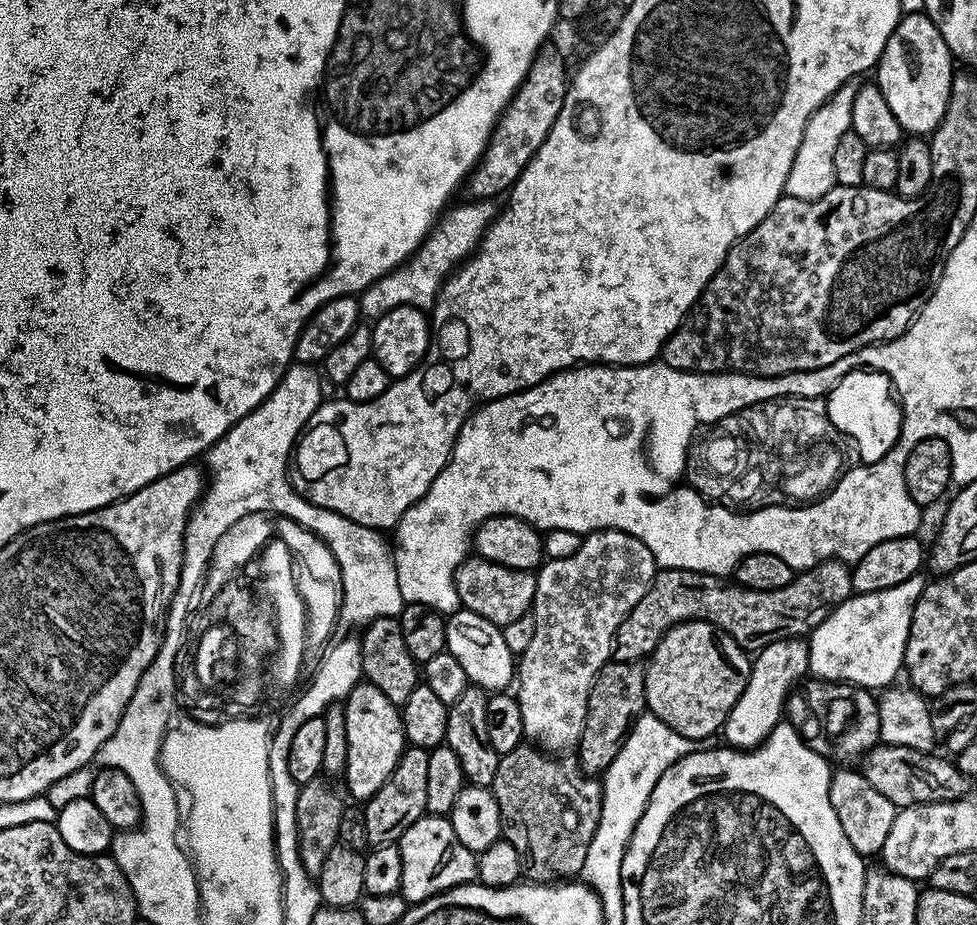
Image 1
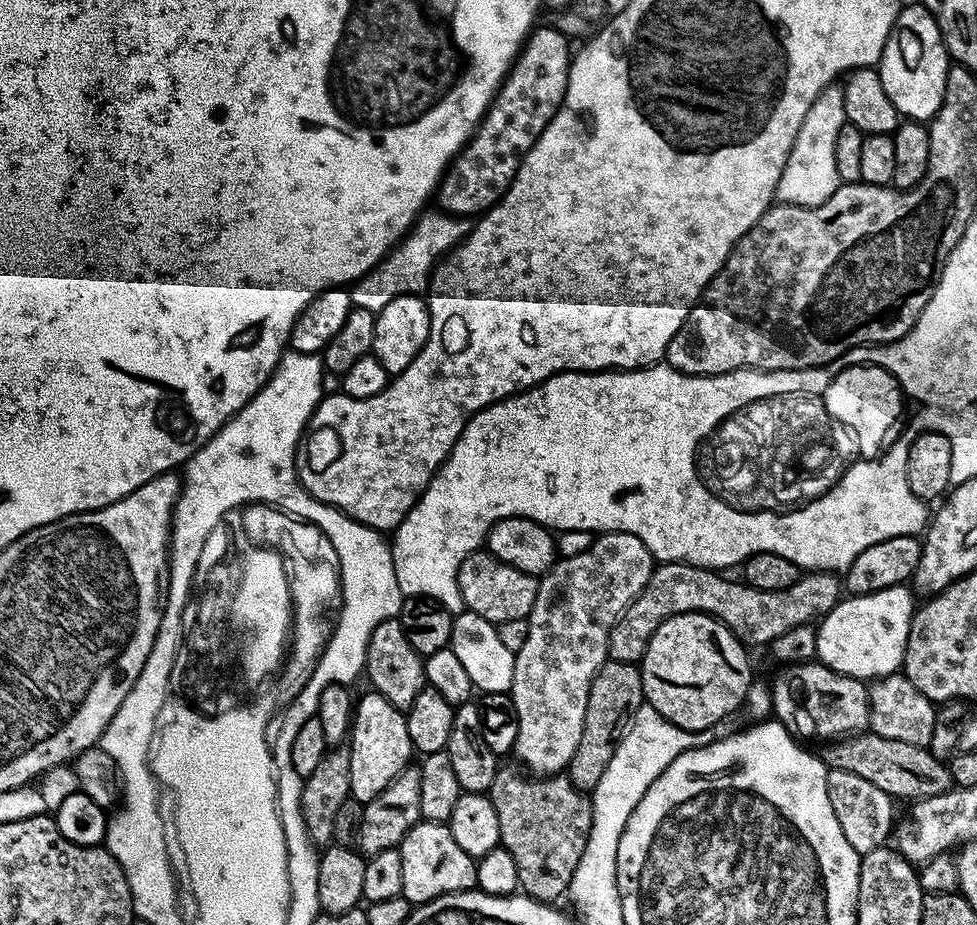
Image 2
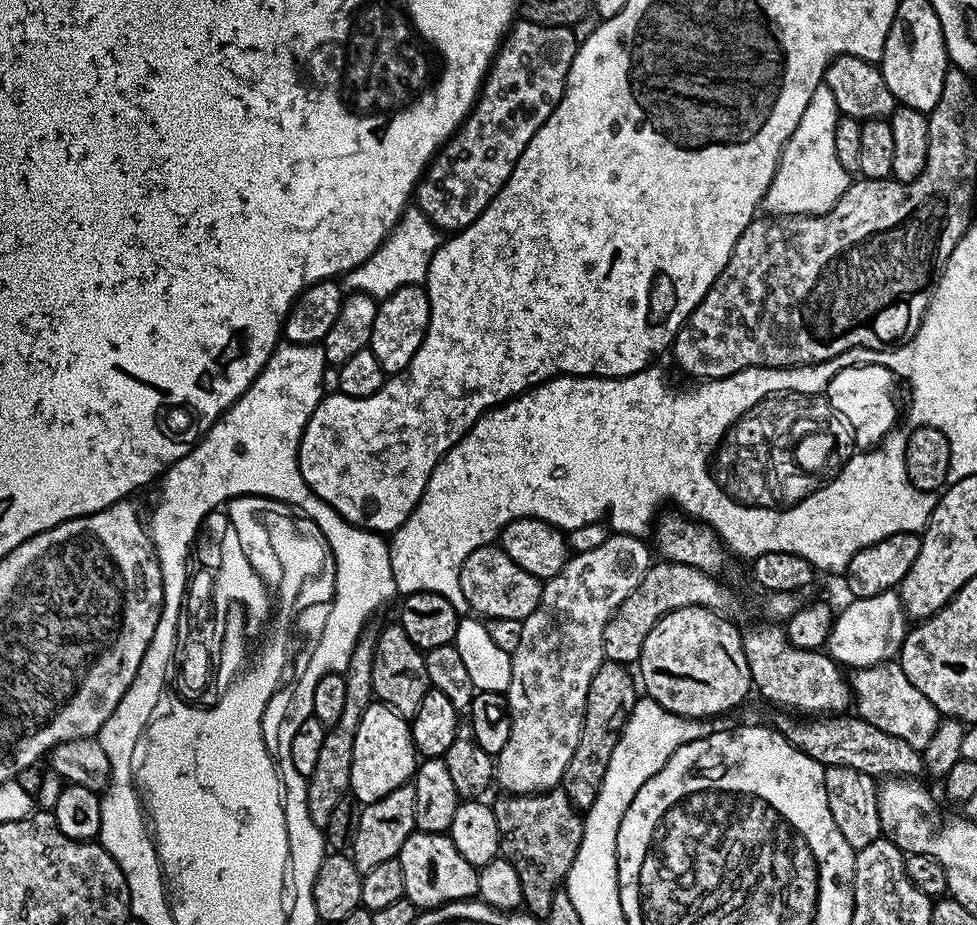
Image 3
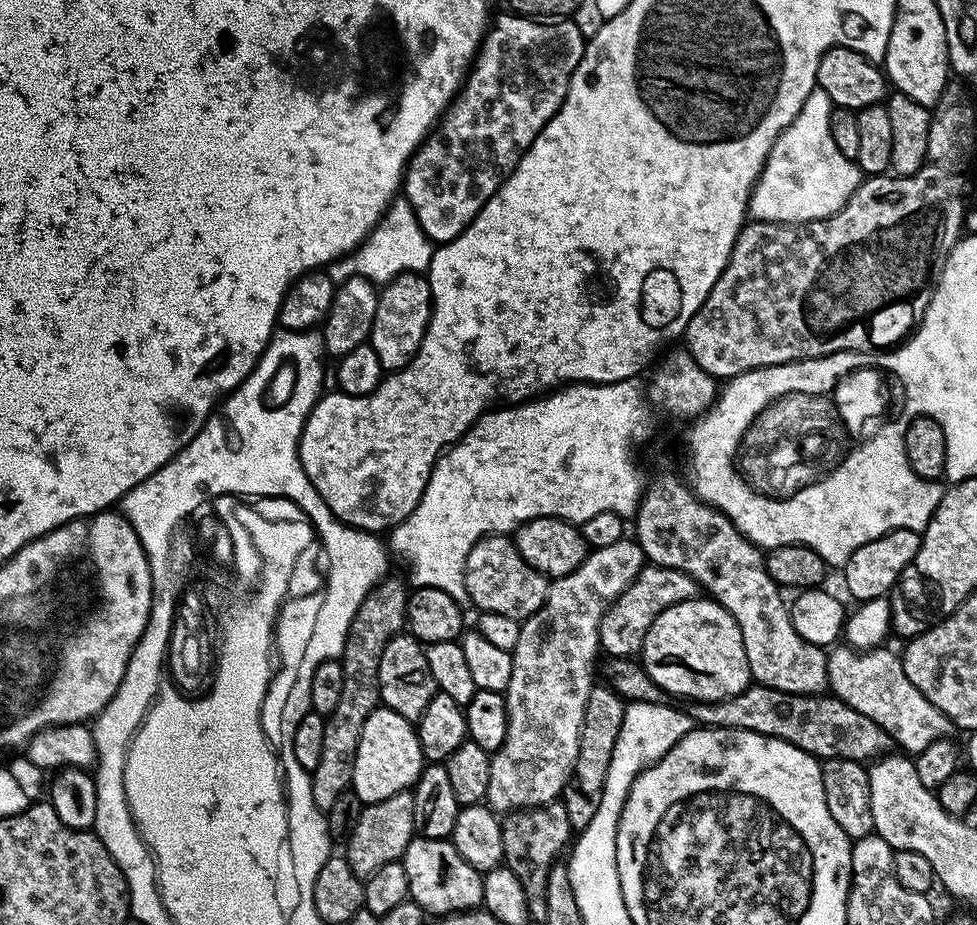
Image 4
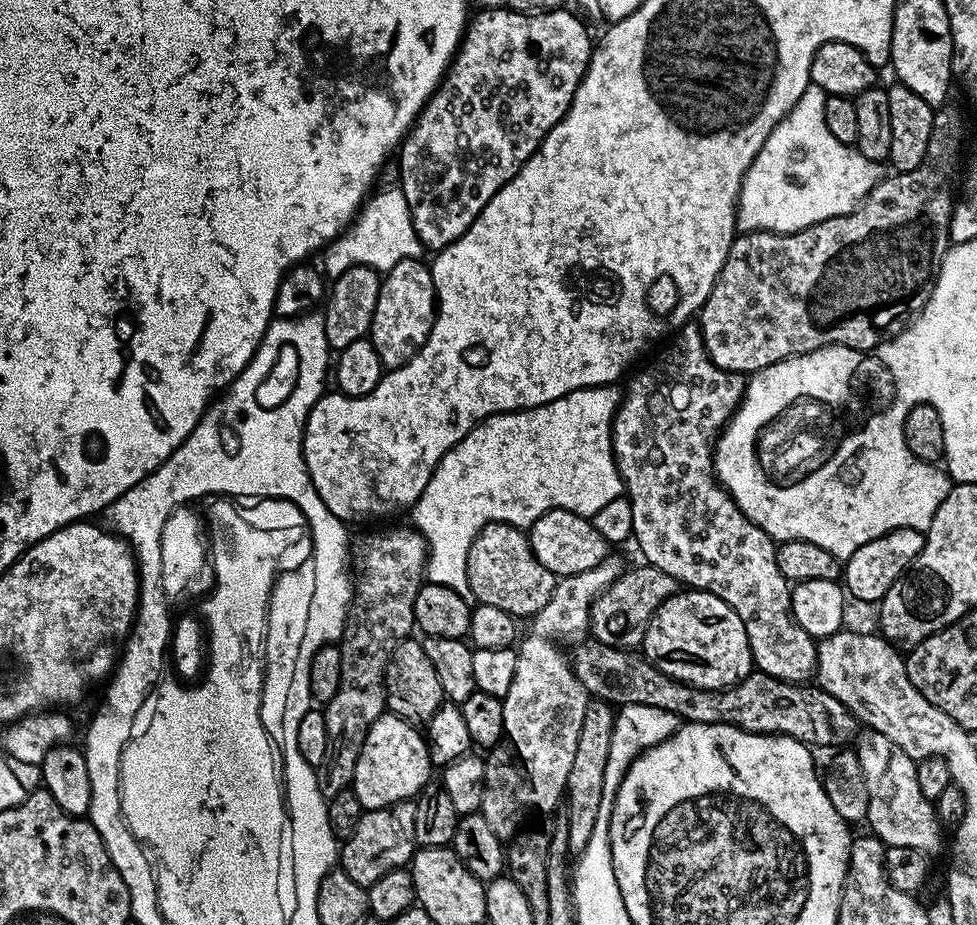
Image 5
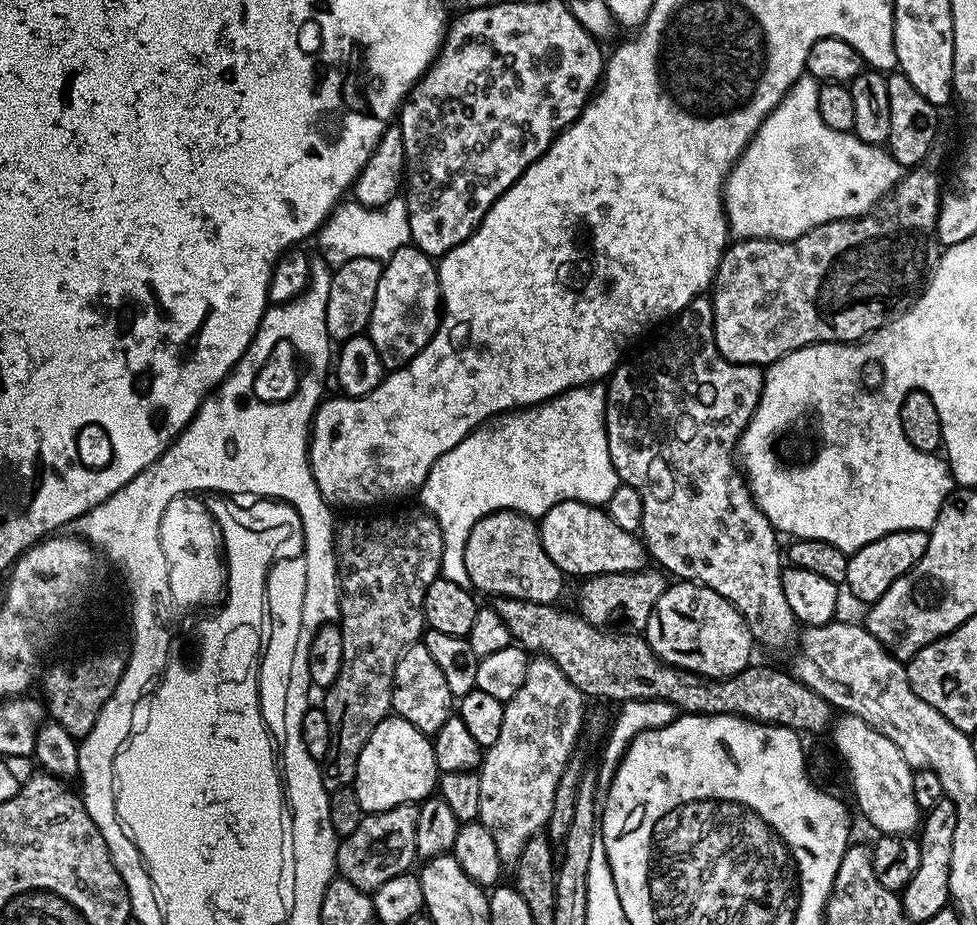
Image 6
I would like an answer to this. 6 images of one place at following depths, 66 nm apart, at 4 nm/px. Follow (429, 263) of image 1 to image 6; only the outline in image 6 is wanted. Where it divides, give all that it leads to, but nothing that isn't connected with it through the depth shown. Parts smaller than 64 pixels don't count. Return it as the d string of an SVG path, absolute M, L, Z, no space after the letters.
M348 198L333 208L328 221L320 227L319 255L330 266L342 265L350 258L374 258L383 262L399 248L405 247L411 238L407 199L397 198L381 208L367 208L355 198Z

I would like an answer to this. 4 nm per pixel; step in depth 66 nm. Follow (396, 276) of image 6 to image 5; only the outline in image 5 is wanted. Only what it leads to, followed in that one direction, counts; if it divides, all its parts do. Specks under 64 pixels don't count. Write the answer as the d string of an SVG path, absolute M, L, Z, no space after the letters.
M423 259L403 260L383 273L378 306L372 315L370 339L385 369L401 368L428 340L436 320L436 291L432 269Z

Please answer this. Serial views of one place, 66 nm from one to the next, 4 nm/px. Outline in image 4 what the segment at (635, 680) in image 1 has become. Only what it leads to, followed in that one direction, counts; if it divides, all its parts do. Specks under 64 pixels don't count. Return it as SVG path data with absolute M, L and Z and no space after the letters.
M597 683L590 690L584 707L582 730L578 742L578 758L572 767L572 776L562 793L566 814L570 814L573 833L579 834L590 826L598 806L602 802L602 790L606 786L606 770L610 770L610 758L614 758L614 742L618 742L618 730L622 730L622 718L626 701L607 683Z

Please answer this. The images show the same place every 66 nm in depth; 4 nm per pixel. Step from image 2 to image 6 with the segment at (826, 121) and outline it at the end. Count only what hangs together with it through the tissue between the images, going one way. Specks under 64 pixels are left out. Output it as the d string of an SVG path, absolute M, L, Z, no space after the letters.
M805 74L764 119L746 150L736 160L724 185L724 210L731 235L746 240L796 240L811 228L835 220L855 220L871 212L895 188L902 169L887 147L862 142L852 132L830 130L818 114L817 85Z

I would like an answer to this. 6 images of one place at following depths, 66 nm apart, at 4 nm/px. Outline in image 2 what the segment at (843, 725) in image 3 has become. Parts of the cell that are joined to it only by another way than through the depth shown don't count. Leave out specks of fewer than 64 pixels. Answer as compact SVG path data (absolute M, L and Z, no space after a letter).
M865 730L829 743L825 748L828 749L822 752L822 759L829 769L841 768L850 770L850 774L859 774L897 801L934 798L953 787L947 763L934 758L934 754L922 744L898 742L898 738L882 738L882 734Z

